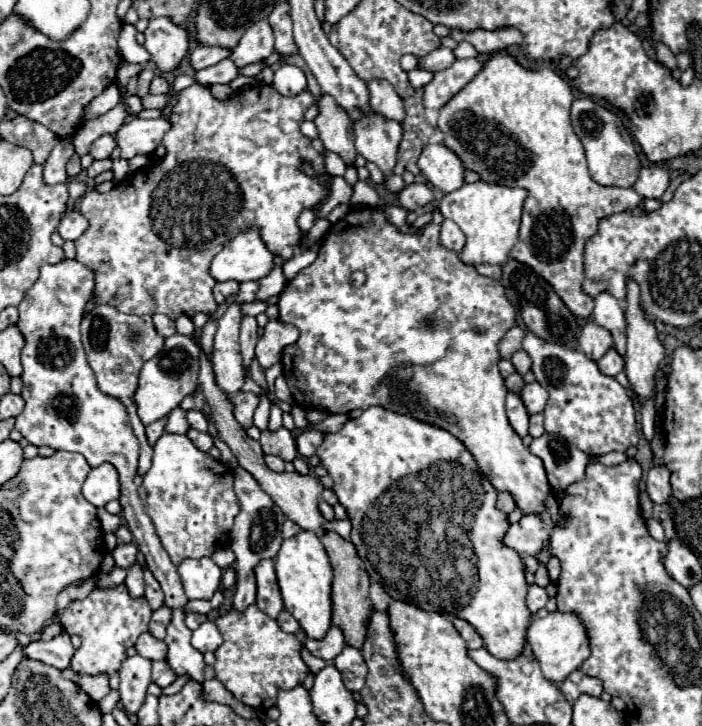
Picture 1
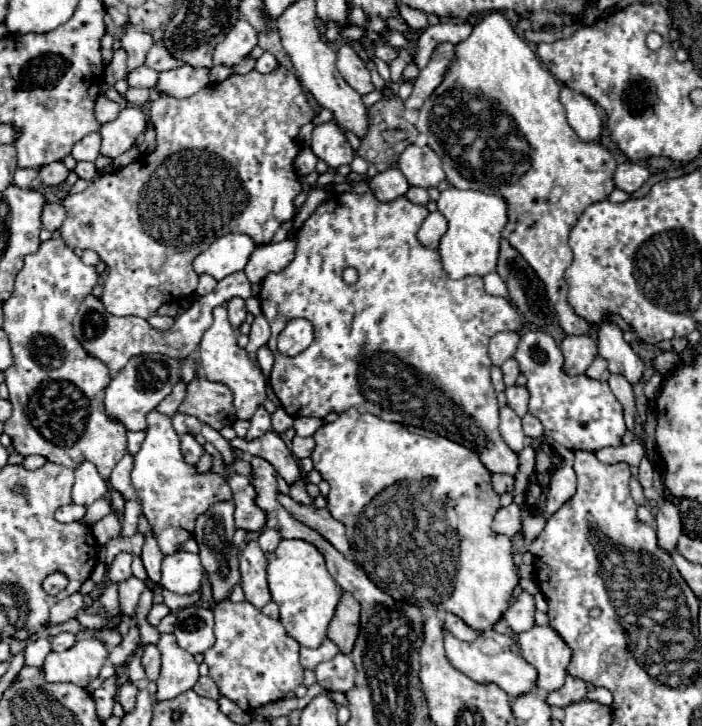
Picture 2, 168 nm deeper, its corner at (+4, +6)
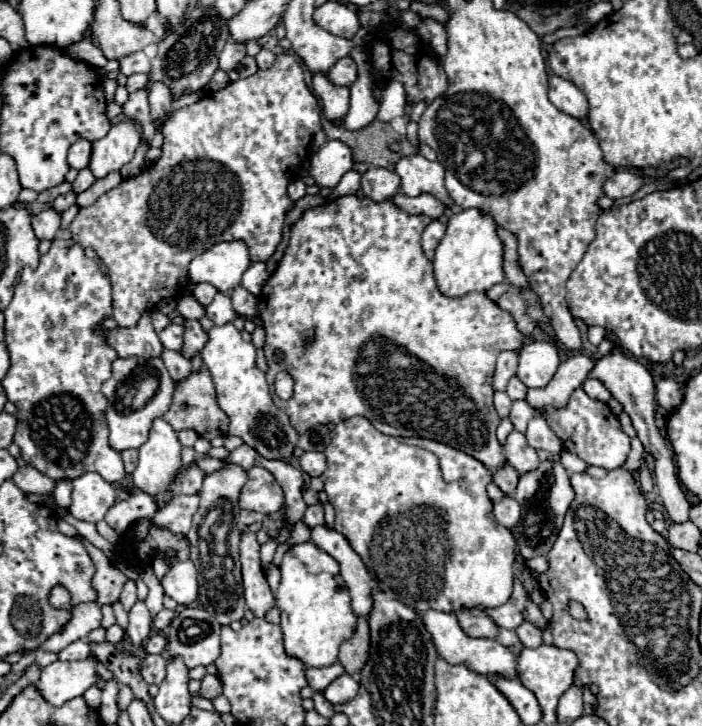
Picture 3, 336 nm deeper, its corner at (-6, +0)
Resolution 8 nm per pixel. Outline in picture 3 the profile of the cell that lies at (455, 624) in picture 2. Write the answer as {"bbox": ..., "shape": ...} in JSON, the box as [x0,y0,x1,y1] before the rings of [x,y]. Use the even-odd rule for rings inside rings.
{"bbox":[458,612,498,638],"shape":[[[460,612],[458,622],[472,638],[496,638],[498,626],[484,612]]]}

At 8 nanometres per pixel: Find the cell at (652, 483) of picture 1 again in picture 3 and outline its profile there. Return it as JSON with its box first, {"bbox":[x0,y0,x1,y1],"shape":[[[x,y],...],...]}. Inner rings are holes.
{"bbox":[636,464,654,492],"shape":[[[642,464],[642,468],[636,472],[636,480],[640,482],[642,492],[650,492],[654,488],[654,478],[652,478],[650,470],[646,468],[646,464]]]}

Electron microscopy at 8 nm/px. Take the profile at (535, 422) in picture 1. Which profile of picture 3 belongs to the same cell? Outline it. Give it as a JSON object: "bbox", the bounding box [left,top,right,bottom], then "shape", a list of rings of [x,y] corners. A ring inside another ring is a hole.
{"bbox":[526,414,564,454],"shape":[[[534,414],[534,418],[528,422],[526,438],[532,448],[542,448],[552,454],[560,454],[564,448],[562,440],[550,430],[550,426],[546,424],[546,420],[540,414]]]}

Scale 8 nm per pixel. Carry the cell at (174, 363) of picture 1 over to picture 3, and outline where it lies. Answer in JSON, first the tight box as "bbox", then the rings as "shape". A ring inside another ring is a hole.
{"bbox":[102,358,174,450],"shape":[[[118,358],[112,364],[112,378],[108,382],[104,382],[102,392],[108,396],[108,408],[106,408],[106,420],[108,420],[108,428],[110,428],[110,446],[114,450],[128,450],[128,448],[140,448],[150,432],[150,422],[154,418],[164,416],[164,412],[170,408],[170,398],[174,396],[174,380],[170,378],[162,358],[148,358],[148,360],[136,360],[136,358]],[[138,366],[148,366],[156,378],[158,378],[158,390],[156,394],[138,410],[130,408],[130,400],[136,392],[136,382],[134,382],[134,372]]]}

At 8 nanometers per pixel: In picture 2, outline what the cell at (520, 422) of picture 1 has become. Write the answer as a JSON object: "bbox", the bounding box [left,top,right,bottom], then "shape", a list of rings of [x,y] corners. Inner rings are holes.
{"bbox":[500,406,526,454],"shape":[[[508,406],[500,408],[500,434],[502,434],[504,442],[510,446],[510,450],[514,450],[516,454],[524,448],[526,436],[522,432],[522,420]]]}

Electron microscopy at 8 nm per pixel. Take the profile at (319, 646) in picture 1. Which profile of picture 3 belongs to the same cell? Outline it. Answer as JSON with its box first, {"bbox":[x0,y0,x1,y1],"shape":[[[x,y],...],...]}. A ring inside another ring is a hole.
{"bbox":[306,662,344,690],"shape":[[[340,662],[326,666],[326,668],[306,668],[306,678],[310,688],[314,690],[324,690],[334,678],[338,678],[344,672],[344,666]]]}

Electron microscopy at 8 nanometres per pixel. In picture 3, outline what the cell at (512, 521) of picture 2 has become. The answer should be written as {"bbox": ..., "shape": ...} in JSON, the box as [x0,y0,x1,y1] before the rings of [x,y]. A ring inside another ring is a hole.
{"bbox":[494,498,520,528],"shape":[[[504,498],[502,502],[494,504],[494,516],[496,516],[496,522],[500,526],[514,528],[518,524],[518,518],[520,518],[520,506],[516,500]]]}

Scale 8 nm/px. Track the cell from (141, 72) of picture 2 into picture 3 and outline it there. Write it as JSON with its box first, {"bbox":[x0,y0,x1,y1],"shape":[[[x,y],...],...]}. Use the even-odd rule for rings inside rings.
{"bbox":[126,74,150,92],"shape":[[[132,74],[132,76],[128,76],[126,88],[128,88],[128,92],[144,90],[148,86],[148,82],[150,82],[150,76],[148,74]]]}

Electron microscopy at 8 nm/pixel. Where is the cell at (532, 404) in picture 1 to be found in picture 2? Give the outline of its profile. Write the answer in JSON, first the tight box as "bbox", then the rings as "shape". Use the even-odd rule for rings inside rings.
{"bbox":[506,386,528,418],"shape":[[[524,386],[506,388],[506,404],[522,418],[528,412],[528,390]]]}

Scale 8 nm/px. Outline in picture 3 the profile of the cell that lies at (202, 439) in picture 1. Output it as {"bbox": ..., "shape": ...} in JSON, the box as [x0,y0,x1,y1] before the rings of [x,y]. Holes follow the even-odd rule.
{"bbox":[180,464,204,494],"shape":[[[188,464],[186,466],[186,472],[182,476],[182,484],[180,484],[182,494],[196,494],[196,492],[200,492],[202,480],[204,480],[202,470],[198,470],[196,464]]]}

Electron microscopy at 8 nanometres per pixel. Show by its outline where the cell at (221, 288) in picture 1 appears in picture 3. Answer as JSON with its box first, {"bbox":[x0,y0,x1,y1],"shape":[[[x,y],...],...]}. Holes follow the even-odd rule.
{"bbox":[194,284,218,306],"shape":[[[196,284],[194,286],[194,296],[198,298],[198,302],[202,304],[202,306],[208,306],[212,300],[214,300],[214,296],[218,294],[218,290],[212,286],[212,284]]]}

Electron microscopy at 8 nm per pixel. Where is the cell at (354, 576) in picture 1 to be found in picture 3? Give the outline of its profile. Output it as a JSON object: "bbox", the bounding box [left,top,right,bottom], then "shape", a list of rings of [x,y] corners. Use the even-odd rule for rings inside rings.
{"bbox":[338,618,370,674],"shape":[[[358,618],[354,634],[346,642],[342,642],[342,646],[340,646],[338,662],[346,668],[348,674],[358,674],[368,660],[368,648],[370,648],[368,620]]]}

